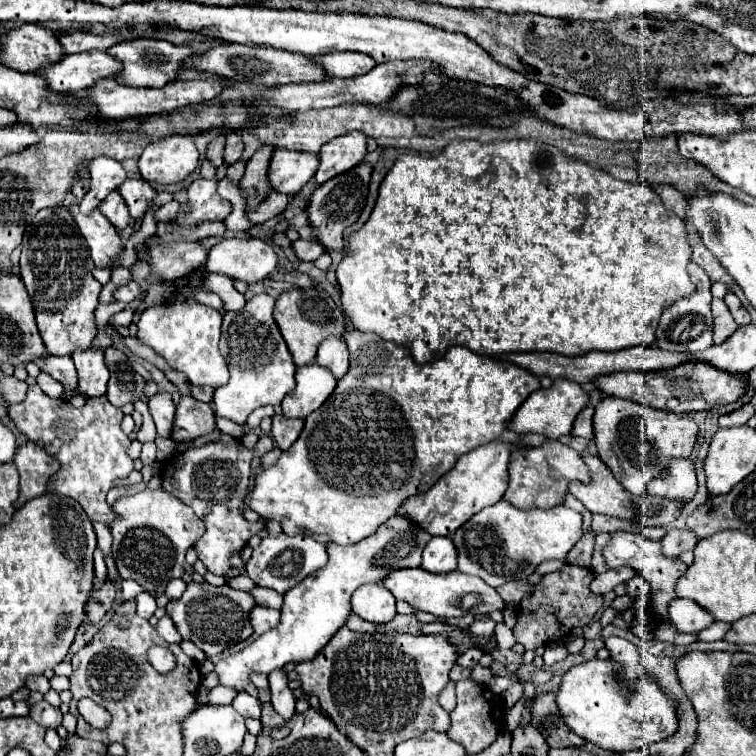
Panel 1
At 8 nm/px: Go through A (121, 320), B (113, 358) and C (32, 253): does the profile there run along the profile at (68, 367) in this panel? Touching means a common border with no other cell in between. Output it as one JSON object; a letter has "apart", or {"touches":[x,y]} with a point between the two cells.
{"A":"apart","B":"apart","C":{"touches":[60,355]}}

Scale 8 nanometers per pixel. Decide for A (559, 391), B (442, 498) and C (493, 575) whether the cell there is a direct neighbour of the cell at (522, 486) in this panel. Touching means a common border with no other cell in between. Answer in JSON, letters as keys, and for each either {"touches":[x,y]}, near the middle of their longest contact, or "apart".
{"A":{"touches":[555,439]},"B":{"touches":[508,468]},"C":{"touches":[531,507]}}

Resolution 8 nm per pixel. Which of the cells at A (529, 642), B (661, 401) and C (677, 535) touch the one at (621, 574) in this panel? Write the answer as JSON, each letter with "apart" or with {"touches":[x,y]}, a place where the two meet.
{"A":{"touches":[591,590]},"B":"apart","C":"apart"}

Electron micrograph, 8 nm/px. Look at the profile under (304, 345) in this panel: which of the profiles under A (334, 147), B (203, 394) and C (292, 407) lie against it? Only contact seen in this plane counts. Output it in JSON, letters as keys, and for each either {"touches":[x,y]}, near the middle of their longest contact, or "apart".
{"A":"apart","B":"apart","C":{"touches":[306,364]}}

